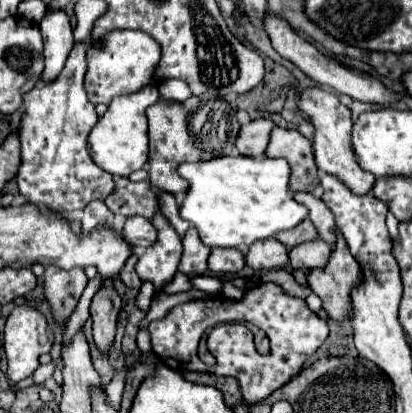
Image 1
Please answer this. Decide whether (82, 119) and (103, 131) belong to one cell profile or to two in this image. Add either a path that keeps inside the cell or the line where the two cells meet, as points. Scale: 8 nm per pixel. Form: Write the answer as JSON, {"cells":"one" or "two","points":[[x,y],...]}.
{"cells":"two","points":[[100,118],[91,133],[89,133],[88,148],[90,148],[92,160],[103,171],[107,171],[107,173],[113,176]]}

